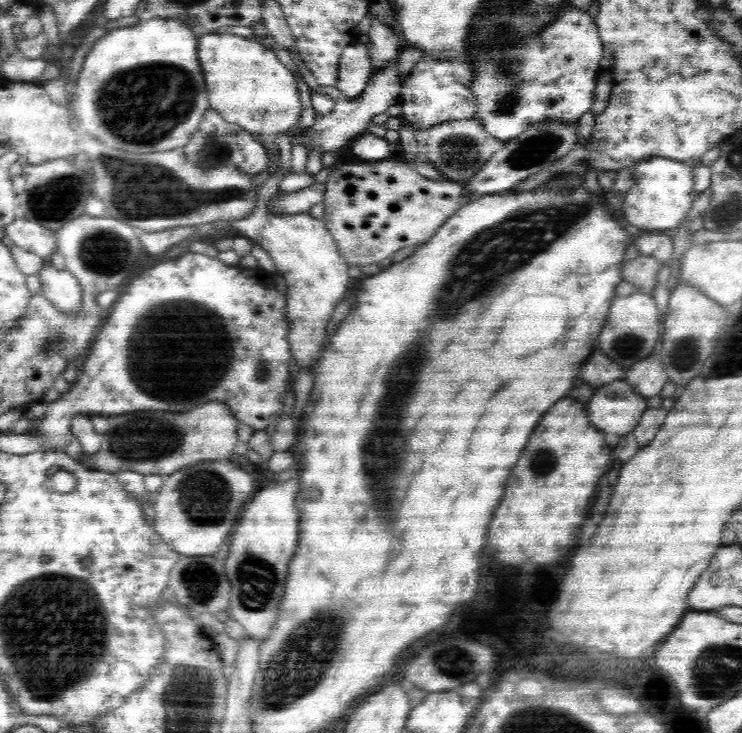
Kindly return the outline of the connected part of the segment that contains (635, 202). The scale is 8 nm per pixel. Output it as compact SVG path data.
M664 157L648 158L629 167L636 183L626 192L620 208L626 221L638 228L653 232L678 226L697 196L692 179L694 167L690 162Z

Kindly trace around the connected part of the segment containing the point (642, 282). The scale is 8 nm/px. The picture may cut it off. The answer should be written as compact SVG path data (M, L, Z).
M638 254L625 262L622 268L622 280L639 287L638 291L651 293L663 266L664 262L656 257Z

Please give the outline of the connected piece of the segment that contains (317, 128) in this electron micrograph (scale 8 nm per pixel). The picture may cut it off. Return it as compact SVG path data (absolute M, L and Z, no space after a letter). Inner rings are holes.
M394 60L390 66L374 72L369 78L366 88L355 98L356 100L347 101L346 98L340 98L330 114L317 115L314 125L300 135L298 142L307 148L311 146L312 148L322 148L326 152L334 152L349 144L350 140L367 132L372 118L383 114L390 106L394 106L400 101L403 85L396 65L397 60Z

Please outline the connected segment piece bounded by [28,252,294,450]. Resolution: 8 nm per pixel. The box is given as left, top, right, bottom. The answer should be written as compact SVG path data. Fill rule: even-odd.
M188 252L188 254L184 254L180 258L174 258L174 260L158 262L154 268L150 268L148 272L134 278L128 288L124 288L124 293L119 295L112 307L109 308L107 318L102 323L101 329L96 333L87 355L80 363L78 376L71 384L71 388L62 394L60 398L50 402L46 414L40 418L40 423L30 427L28 432L42 439L42 450L48 450L48 446L62 449L75 439L75 436L71 433L71 418L74 414L80 412L86 414L92 412L94 415L104 414L105 416L140 410L186 412L186 410L192 410L192 408L196 408L204 402L224 402L238 423L248 424L254 431L266 430L270 424L276 425L282 420L284 405L280 398L284 397L287 392L286 386L288 386L288 380L290 380L290 367L294 364L294 361L286 362L291 354L288 342L286 342L286 330L288 330L288 322L284 318L286 298L284 298L284 294L280 294L276 290L276 286L274 286L276 282L278 282L278 278L275 274L267 272L257 265L256 268L240 267L238 264L229 266L217 258L194 254L194 252ZM272 342L280 346L280 360L266 360L266 348L270 350Z

